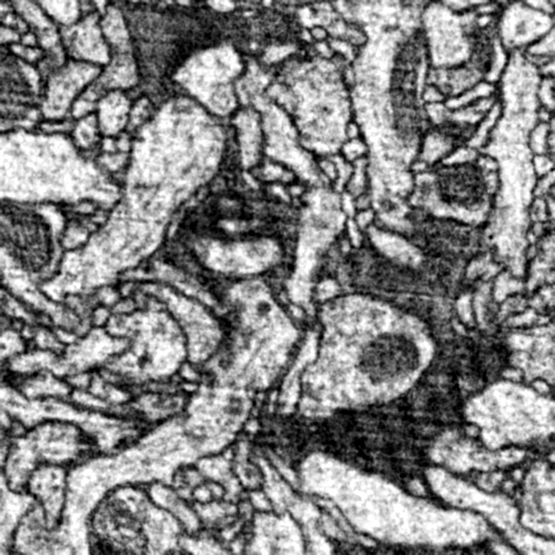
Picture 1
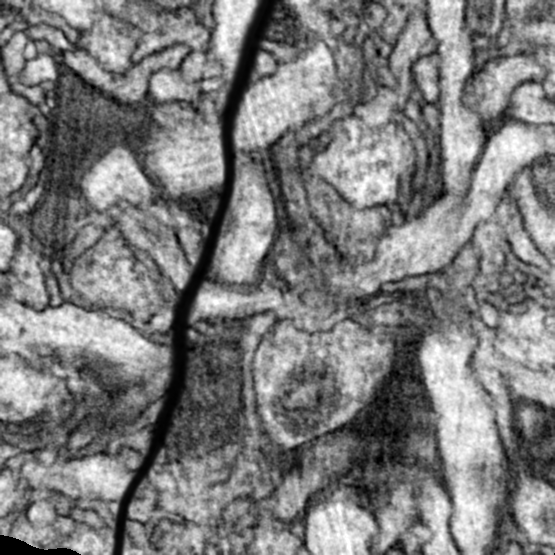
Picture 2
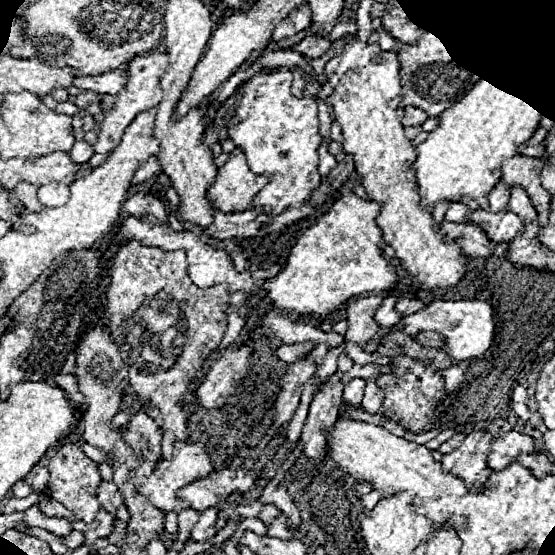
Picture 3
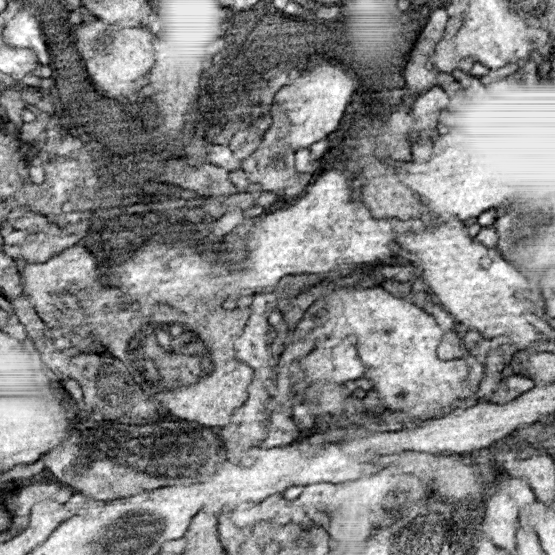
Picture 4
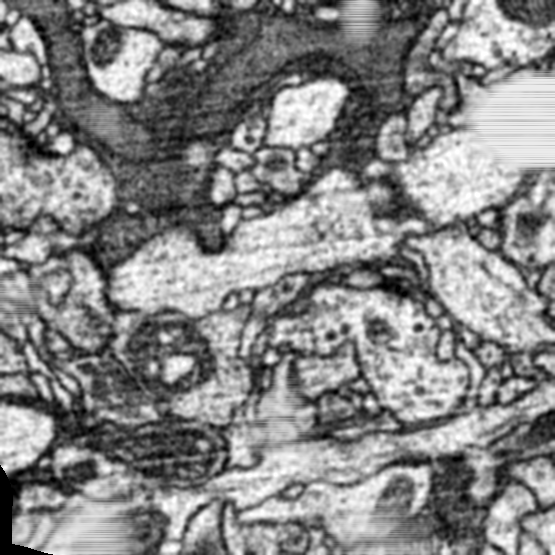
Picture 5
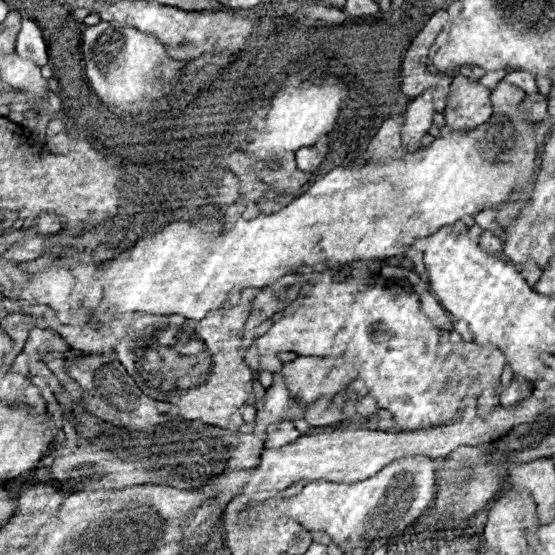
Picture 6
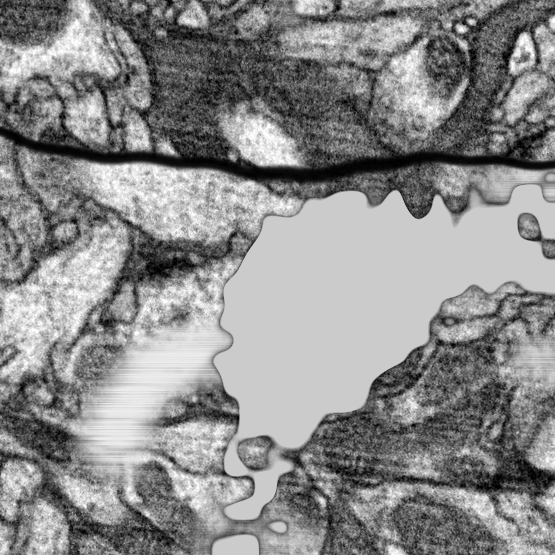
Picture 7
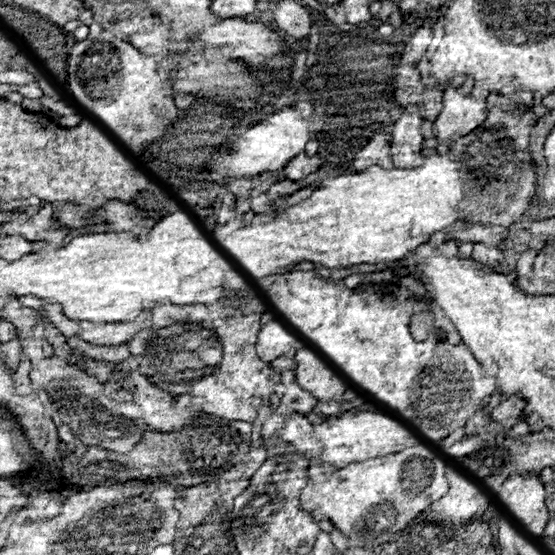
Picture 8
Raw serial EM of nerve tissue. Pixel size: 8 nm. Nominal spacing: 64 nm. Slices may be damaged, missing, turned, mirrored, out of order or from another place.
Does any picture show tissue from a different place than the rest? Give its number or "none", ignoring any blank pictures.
none

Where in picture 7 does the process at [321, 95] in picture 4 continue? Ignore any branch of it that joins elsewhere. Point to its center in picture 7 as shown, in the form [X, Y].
[261, 142]

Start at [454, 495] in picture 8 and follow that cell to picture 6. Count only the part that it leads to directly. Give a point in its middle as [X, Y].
[474, 474]

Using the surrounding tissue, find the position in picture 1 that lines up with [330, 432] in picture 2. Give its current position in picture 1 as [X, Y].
[414, 386]

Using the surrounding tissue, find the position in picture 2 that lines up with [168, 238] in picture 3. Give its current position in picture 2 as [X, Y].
[368, 319]

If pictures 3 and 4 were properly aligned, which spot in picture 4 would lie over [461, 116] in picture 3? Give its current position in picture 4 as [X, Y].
[508, 195]

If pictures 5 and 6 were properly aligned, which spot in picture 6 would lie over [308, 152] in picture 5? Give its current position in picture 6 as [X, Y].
[308, 152]

